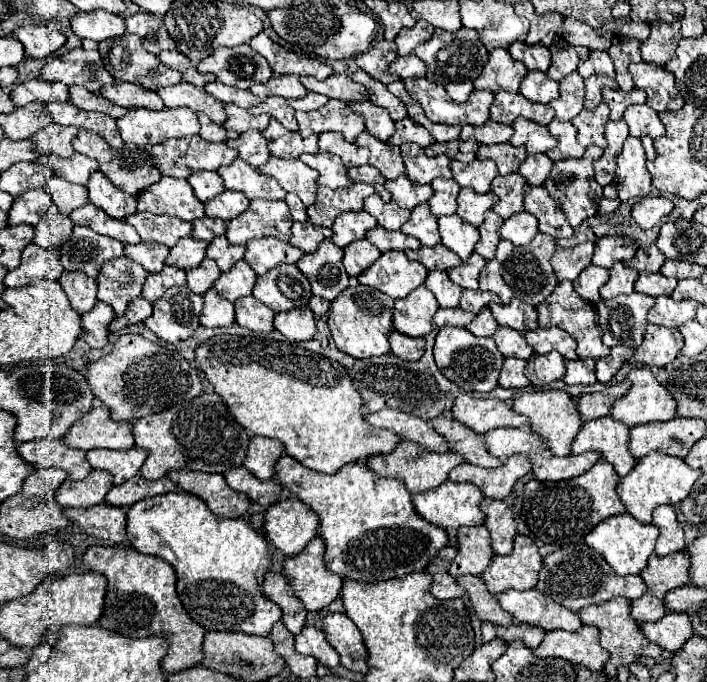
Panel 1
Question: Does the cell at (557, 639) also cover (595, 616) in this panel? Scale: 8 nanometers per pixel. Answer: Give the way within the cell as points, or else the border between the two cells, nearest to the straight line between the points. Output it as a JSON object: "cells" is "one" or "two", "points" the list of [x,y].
{"cells":"two","points":[[583,625],[595,626],[599,630],[600,646],[603,646],[604,650],[609,654],[609,658],[606,662],[606,665]]}

